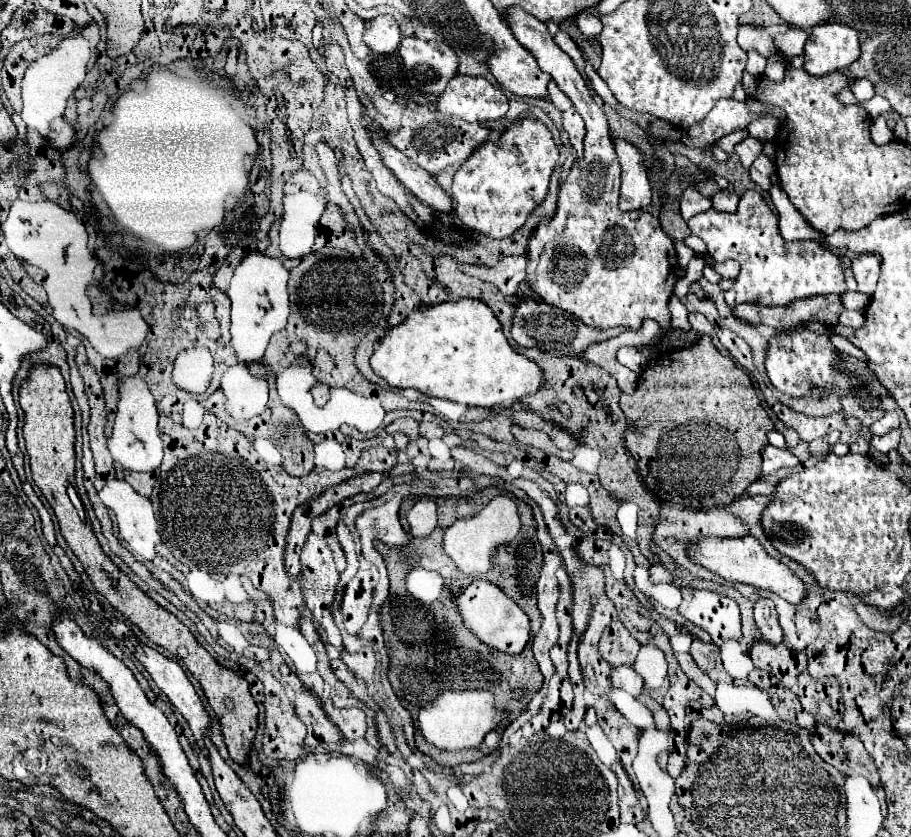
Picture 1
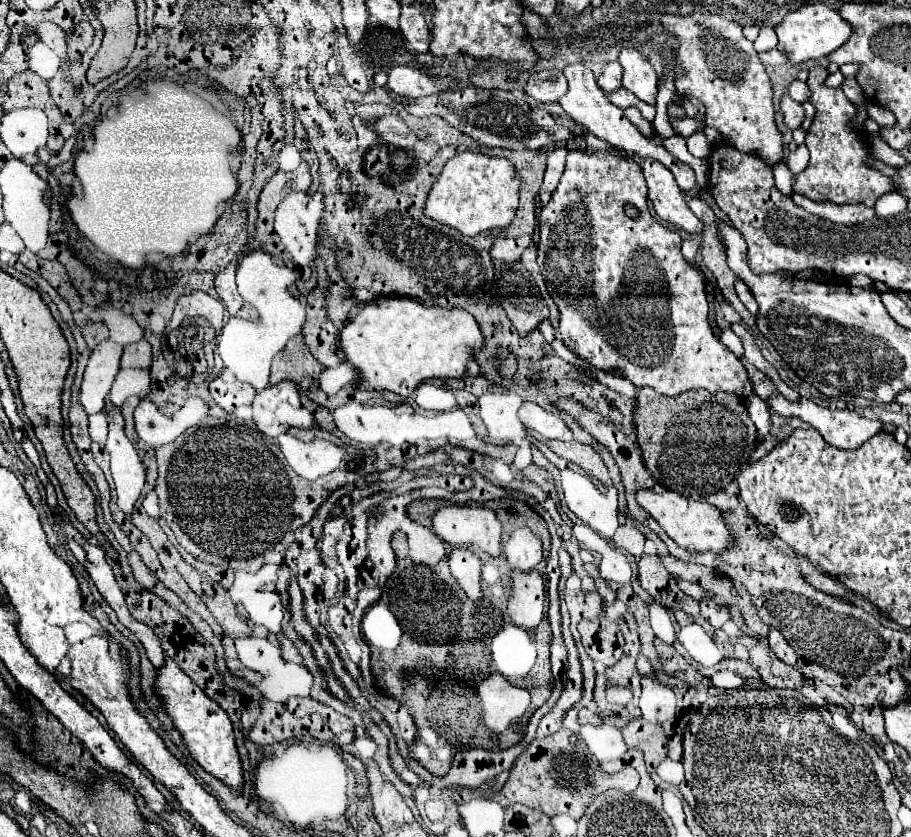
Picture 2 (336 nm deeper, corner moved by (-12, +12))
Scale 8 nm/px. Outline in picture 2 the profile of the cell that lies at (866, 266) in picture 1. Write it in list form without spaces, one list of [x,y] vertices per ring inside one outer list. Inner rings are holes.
[[[792,195],[792,201],[806,209],[812,215],[824,217],[834,223],[842,225],[858,225],[874,215],[874,209],[868,209],[864,205],[832,205],[832,203],[814,203],[804,195]]]

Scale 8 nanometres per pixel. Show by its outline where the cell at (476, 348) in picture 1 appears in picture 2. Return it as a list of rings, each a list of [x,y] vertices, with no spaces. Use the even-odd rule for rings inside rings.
[[[402,297],[376,301],[350,317],[338,335],[338,345],[360,371],[360,389],[382,389],[410,397],[426,379],[464,377],[468,361],[474,359],[478,349],[484,349],[484,335],[476,319],[464,309],[444,309]]]

